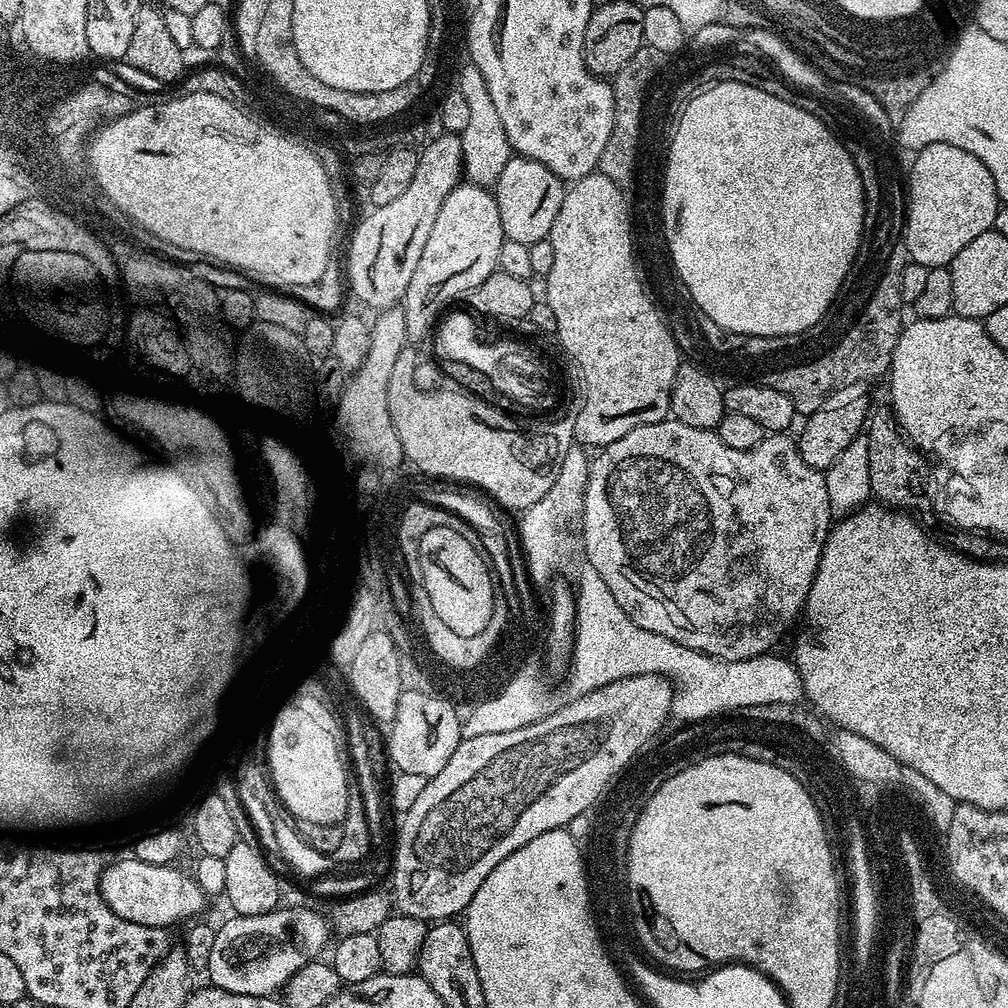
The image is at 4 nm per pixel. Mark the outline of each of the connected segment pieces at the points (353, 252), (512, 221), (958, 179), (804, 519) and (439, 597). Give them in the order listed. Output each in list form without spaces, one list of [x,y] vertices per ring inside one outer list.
[[[443,134],[436,139],[429,139],[427,143],[424,149],[419,149],[418,170],[414,170],[410,186],[406,186],[406,190],[402,190],[398,198],[377,203],[377,208],[369,216],[362,217],[352,232],[352,241],[348,244],[346,284],[351,295],[353,292],[368,308],[392,310],[403,301],[406,286],[410,286],[410,278],[414,278],[414,270],[422,258],[422,249],[430,239],[430,230],[434,230],[438,210],[442,210],[442,202],[450,198],[450,194],[464,176],[464,154],[459,135]]]
[[[515,154],[511,156],[494,185],[505,237],[527,245],[548,239],[554,218],[558,218],[558,210],[562,210],[565,191],[565,181],[556,176],[554,170],[542,166],[542,162]]]
[[[931,144],[919,149],[912,160],[912,169],[906,178],[906,219],[903,222],[902,240],[909,251],[910,261],[920,263],[926,268],[942,268],[951,265],[952,259],[962,250],[962,246],[970,246],[978,234],[989,231],[1000,209],[1000,196],[996,193],[994,178],[990,178],[990,170],[974,154],[966,154],[966,150],[958,150],[958,146],[949,144]]]
[[[669,418],[638,426],[638,430],[622,434],[618,442],[610,442],[595,453],[588,466],[584,505],[578,516],[578,521],[584,527],[584,556],[588,559],[585,561],[587,567],[594,569],[598,578],[610,586],[610,594],[614,594],[618,606],[622,606],[628,617],[642,626],[642,630],[662,634],[662,638],[670,638],[703,656],[712,656],[716,661],[726,662],[742,662],[771,653],[775,649],[772,647],[788,631],[793,631],[794,625],[801,619],[804,603],[810,594],[810,586],[814,582],[814,574],[818,570],[818,562],[822,558],[826,538],[832,530],[834,517],[830,494],[826,494],[824,472],[802,462],[797,441],[790,437],[788,434],[768,434],[762,442],[758,442],[758,446],[754,446],[754,450],[730,450],[726,442],[716,437],[713,429],[686,426],[686,422]]]
[[[446,526],[428,530],[421,540],[420,561],[422,562],[422,587],[426,601],[436,606],[444,621],[456,632],[474,633],[484,627],[491,607],[491,588],[488,575],[476,551],[468,547],[457,536],[456,531]]]

